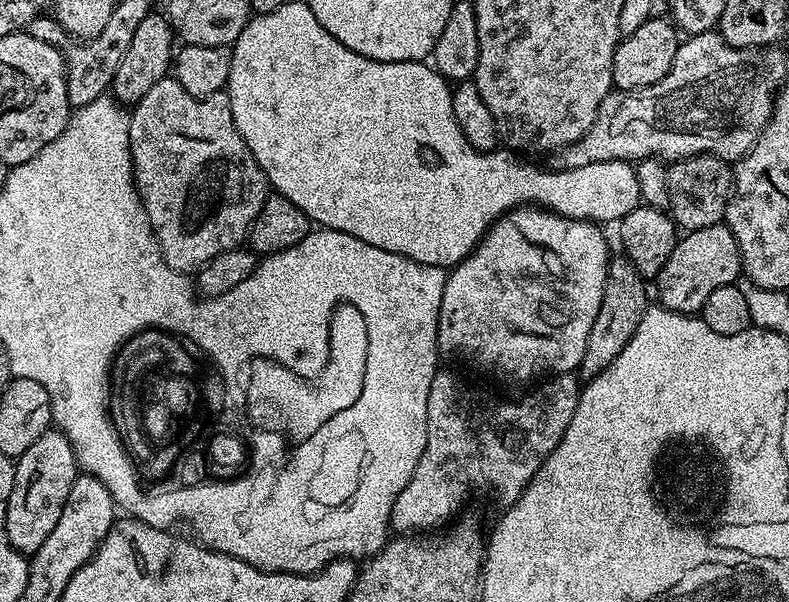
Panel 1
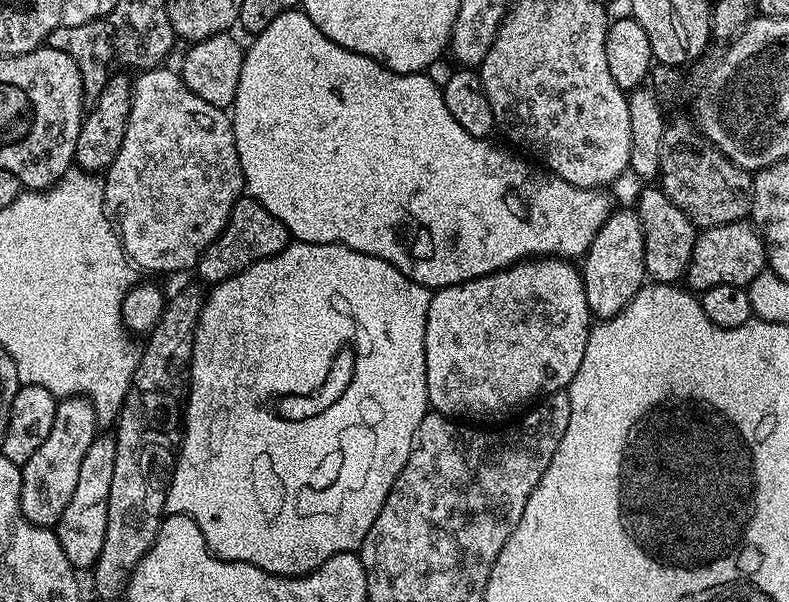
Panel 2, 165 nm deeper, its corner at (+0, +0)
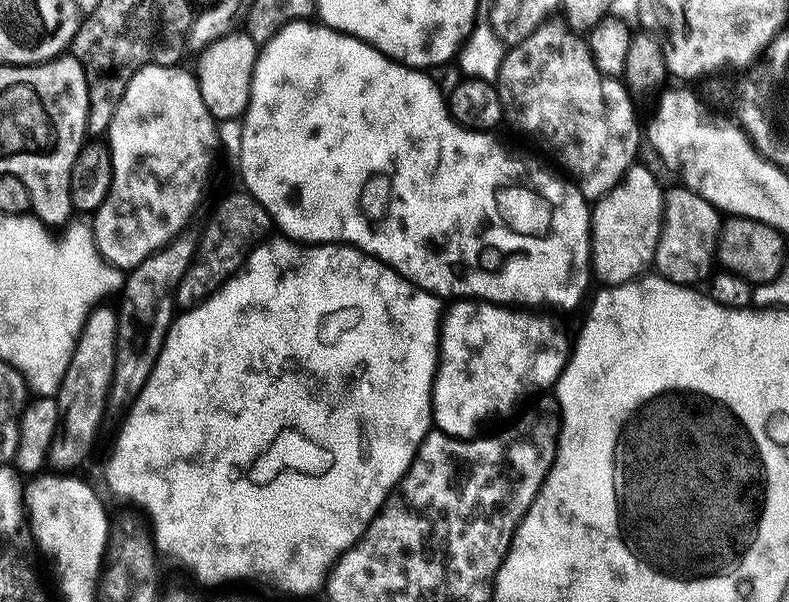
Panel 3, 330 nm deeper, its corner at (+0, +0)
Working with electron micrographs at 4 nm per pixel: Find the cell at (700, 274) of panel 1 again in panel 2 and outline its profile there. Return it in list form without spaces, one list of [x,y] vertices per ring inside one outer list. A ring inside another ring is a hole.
[[[739,220],[733,224],[705,228],[694,242],[686,284],[692,290],[703,290],[719,284],[747,286],[754,278],[758,278],[760,272],[765,271],[767,263],[768,252],[764,248],[764,239],[751,223]]]

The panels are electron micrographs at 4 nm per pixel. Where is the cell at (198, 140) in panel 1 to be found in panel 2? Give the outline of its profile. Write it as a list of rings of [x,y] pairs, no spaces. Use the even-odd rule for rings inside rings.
[[[157,66],[139,73],[140,77],[135,77],[132,86],[132,101],[130,102],[130,118],[126,122],[126,134],[122,138],[122,150],[118,150],[118,158],[108,167],[106,175],[103,177],[104,186],[104,206],[108,209],[114,227],[119,235],[121,244],[124,245],[124,254],[133,265],[145,268],[148,272],[184,272],[195,269],[196,261],[202,253],[209,248],[218,238],[218,234],[226,226],[230,218],[230,210],[234,202],[239,200],[245,191],[244,175],[242,166],[238,158],[236,149],[236,139],[232,129],[231,115],[225,109],[218,106],[210,106],[210,102],[202,102],[198,94],[194,94],[184,85],[179,71],[168,69],[168,66]]]

